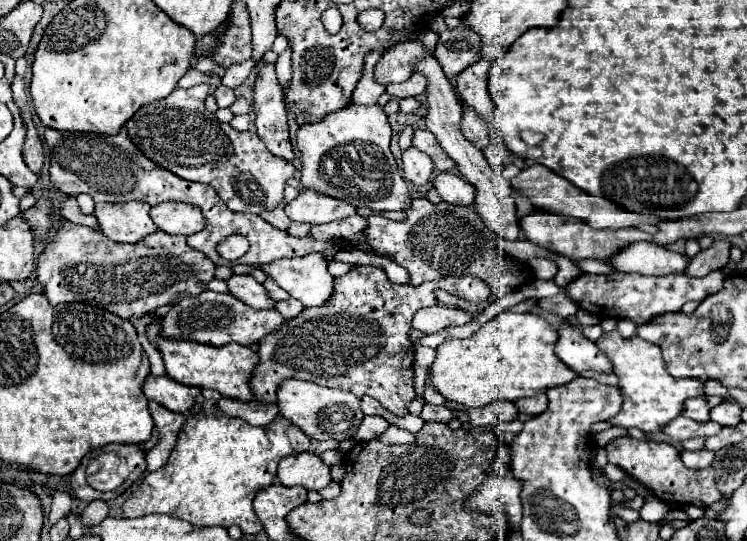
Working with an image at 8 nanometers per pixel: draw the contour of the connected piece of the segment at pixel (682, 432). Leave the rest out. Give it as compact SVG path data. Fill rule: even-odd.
M686 416L676 418L676 422L668 422L668 426L664 426L664 434L670 436L670 440L674 442L674 446L680 446L684 440L696 438L696 436L716 436L722 430L720 424L716 422L706 422L706 424L698 424Z

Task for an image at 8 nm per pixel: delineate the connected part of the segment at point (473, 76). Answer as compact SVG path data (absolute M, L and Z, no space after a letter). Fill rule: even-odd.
M480 60L472 66L468 66L458 78L456 78L456 90L466 106L474 108L476 114L488 122L494 124L494 102L488 94L488 70L492 62Z

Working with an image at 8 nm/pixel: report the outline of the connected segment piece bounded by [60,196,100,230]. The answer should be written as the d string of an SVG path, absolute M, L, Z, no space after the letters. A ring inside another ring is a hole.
M72 196L66 198L66 200L60 204L60 214L62 214L62 218L66 218L66 220L70 220L70 222L86 224L86 226L92 226L92 228L100 230L96 218L94 218L94 216L84 216L84 214L80 212L78 204L76 204L76 198L72 198Z

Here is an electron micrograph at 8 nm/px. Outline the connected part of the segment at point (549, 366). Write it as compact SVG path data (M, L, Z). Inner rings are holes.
M500 312L496 318L488 320L478 332L474 332L466 340L448 340L436 348L436 360L430 368L430 384L446 398L468 408L482 408L498 400L516 402L518 398L534 396L552 386L568 384L576 378L576 372L570 370L560 358L554 354L556 330L536 314L516 314L516 312Z

